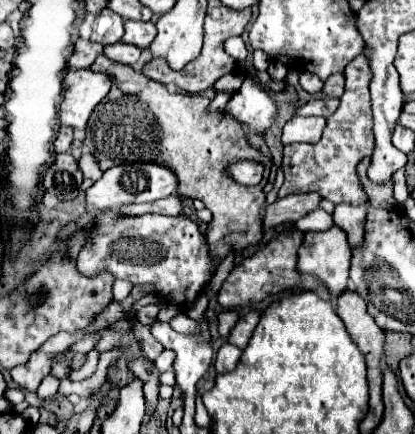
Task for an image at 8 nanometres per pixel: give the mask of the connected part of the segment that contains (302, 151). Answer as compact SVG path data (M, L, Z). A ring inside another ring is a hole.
M361 53L345 67L345 93L341 95L339 109L327 119L327 127L319 143L293 143L283 147L283 167L285 167L285 183L279 189L279 199L293 193L317 191L325 199L349 205L361 205L361 201L369 201L367 193L357 177L357 163L373 153L373 117L371 117L371 97L369 97L369 63Z

